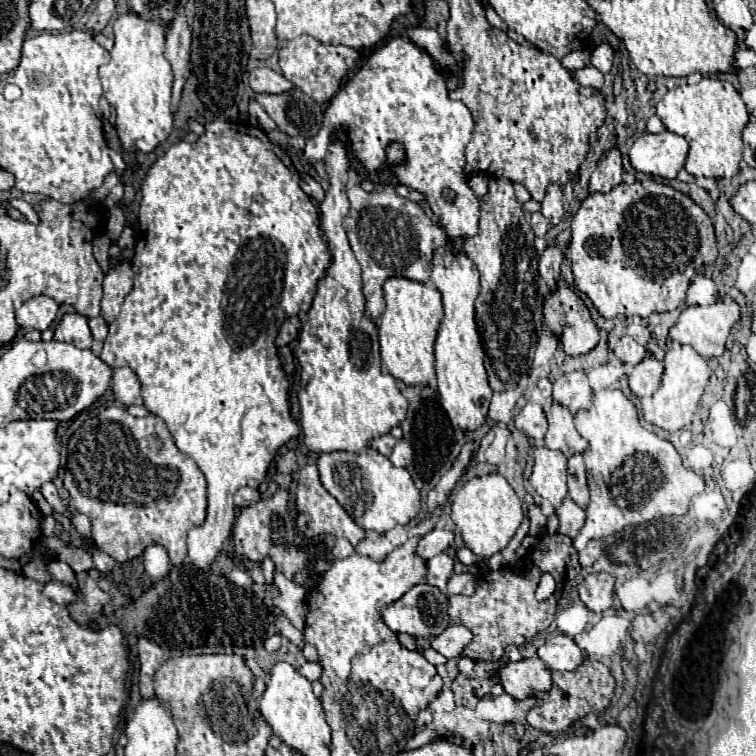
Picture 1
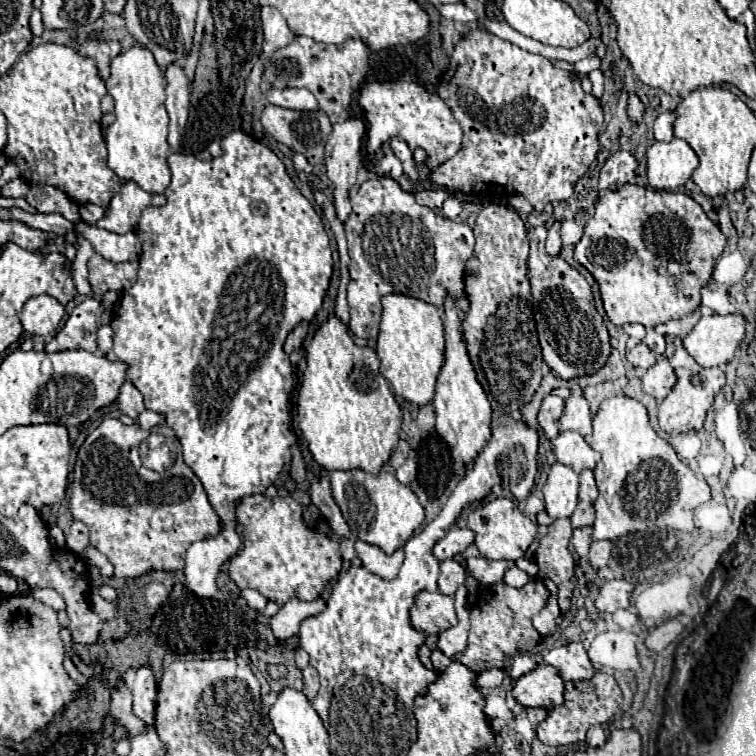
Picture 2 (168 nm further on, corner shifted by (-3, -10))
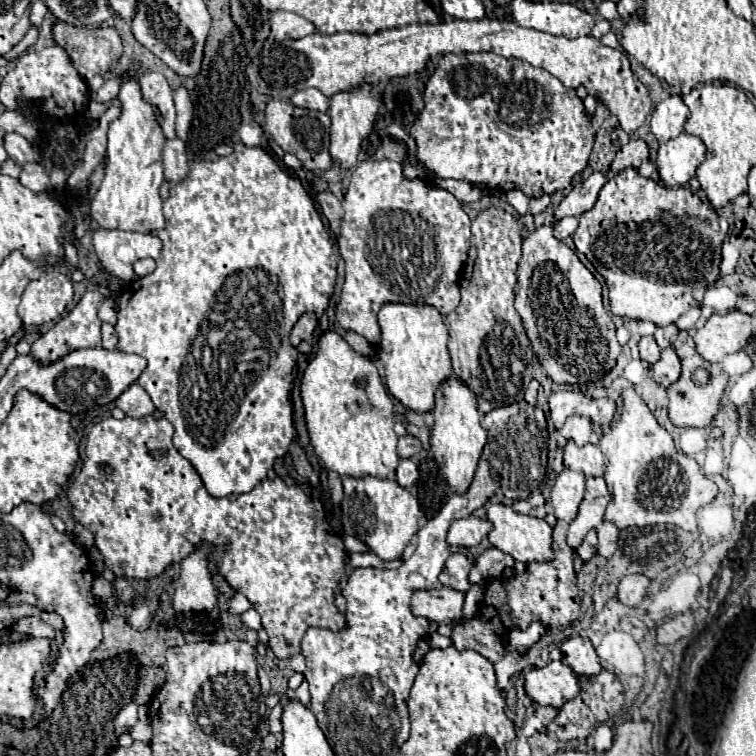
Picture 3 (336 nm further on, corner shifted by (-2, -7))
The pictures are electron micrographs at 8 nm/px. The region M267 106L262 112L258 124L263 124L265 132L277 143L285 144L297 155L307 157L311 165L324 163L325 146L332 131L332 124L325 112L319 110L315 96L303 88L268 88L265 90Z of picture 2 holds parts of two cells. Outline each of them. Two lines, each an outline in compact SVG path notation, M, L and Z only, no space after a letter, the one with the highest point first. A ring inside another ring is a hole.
M268 88L265 90L267 102L291 110L314 111L319 109L315 96L303 88Z
M268 103L258 124L263 124L263 128L265 128L263 134L270 135L277 143L285 144L297 155L307 157L313 167L324 163L325 146L332 131L332 124L327 114L322 112L322 110L291 110Z

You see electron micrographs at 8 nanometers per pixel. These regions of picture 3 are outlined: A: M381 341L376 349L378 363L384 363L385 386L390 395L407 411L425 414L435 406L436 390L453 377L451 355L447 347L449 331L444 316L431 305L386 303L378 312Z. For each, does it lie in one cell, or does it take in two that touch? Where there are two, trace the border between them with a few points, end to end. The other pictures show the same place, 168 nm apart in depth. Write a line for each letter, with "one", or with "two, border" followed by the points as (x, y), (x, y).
A: one

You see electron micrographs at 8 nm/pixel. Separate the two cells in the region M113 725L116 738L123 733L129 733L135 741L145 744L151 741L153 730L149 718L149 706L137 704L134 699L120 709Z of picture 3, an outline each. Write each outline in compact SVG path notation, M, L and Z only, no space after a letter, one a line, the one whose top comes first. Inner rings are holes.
M131 700L131 702L127 702L126 706L123 706L120 709L118 715L114 719L114 733L116 734L116 738L123 733L129 733L132 727L134 727L135 723L137 723L139 719L139 704L135 703L135 700Z
M139 704L139 719L130 730L130 735L132 739L135 739L135 741L149 744L152 734L153 730L149 718L149 706Z

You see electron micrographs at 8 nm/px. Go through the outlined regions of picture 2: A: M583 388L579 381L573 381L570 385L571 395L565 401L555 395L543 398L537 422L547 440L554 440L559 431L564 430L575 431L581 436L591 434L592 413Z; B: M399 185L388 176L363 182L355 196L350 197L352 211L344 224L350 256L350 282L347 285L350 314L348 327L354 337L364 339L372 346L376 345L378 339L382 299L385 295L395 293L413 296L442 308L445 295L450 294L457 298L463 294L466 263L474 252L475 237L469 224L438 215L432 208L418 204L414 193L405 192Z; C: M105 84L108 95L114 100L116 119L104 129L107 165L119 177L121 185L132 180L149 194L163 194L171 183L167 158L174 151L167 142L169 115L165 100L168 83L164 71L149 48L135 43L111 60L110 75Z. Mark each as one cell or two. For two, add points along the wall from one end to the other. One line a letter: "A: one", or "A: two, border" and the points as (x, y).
A: two, border (564, 401), (561, 414), (557, 419), (557, 427), (560, 430)
B: one
C: one

